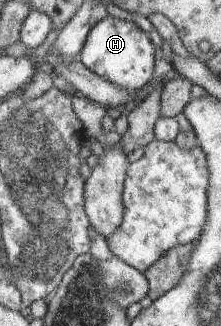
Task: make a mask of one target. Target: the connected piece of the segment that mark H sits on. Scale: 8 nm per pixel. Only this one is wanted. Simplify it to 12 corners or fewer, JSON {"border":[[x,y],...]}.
{"border":[[108,16],[78,58],[129,92],[154,84],[156,46],[135,21]]}

